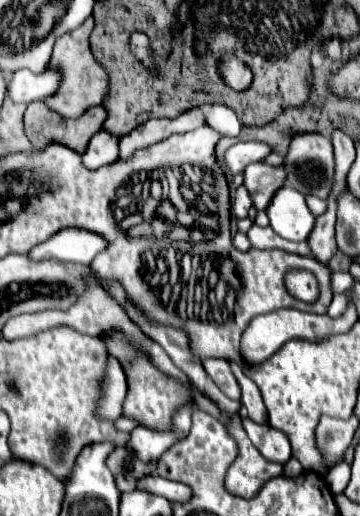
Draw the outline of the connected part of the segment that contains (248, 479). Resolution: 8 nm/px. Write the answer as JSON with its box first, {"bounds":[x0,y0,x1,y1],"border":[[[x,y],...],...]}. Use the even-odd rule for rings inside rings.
{"bounds":[223,414,283,496],"border":[[[239,414],[229,416],[223,426],[231,436],[237,438],[239,444],[239,456],[231,470],[227,470],[225,484],[239,496],[255,496],[255,492],[267,482],[267,478],[283,474],[283,466],[279,462],[267,462],[259,454],[259,450],[247,438]]]}

